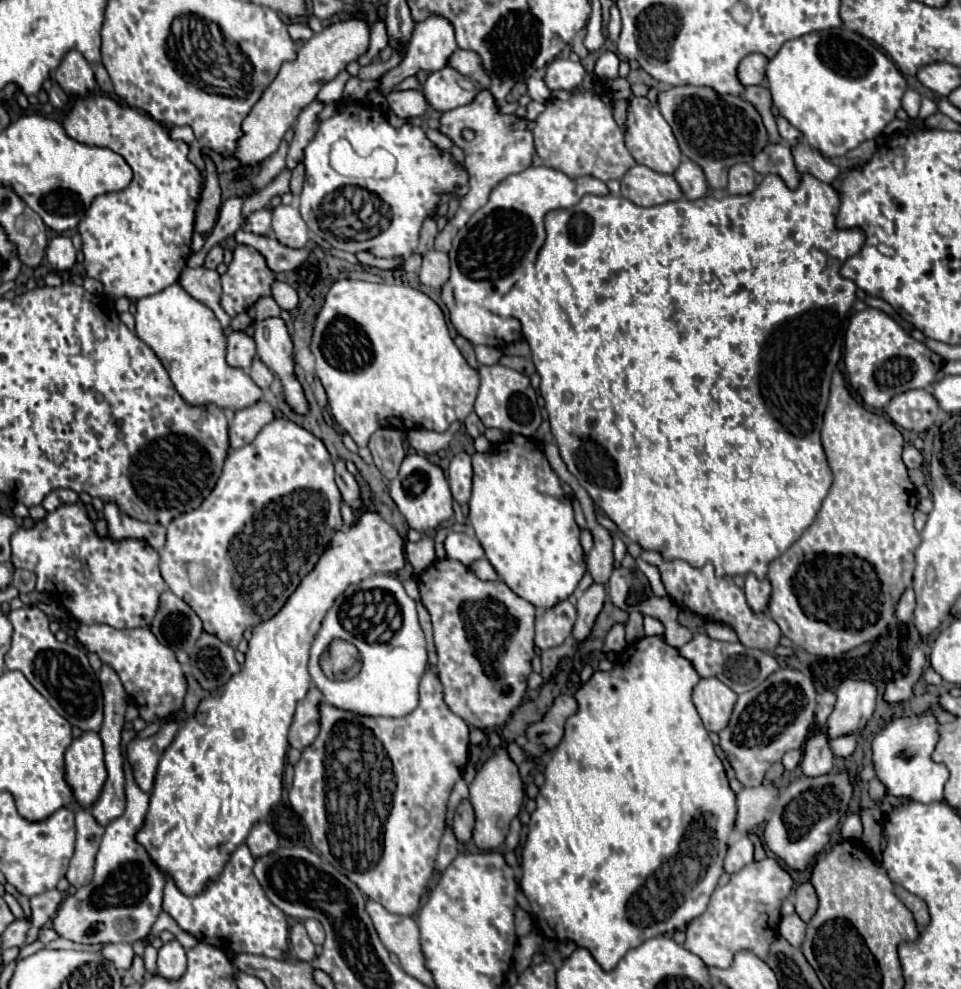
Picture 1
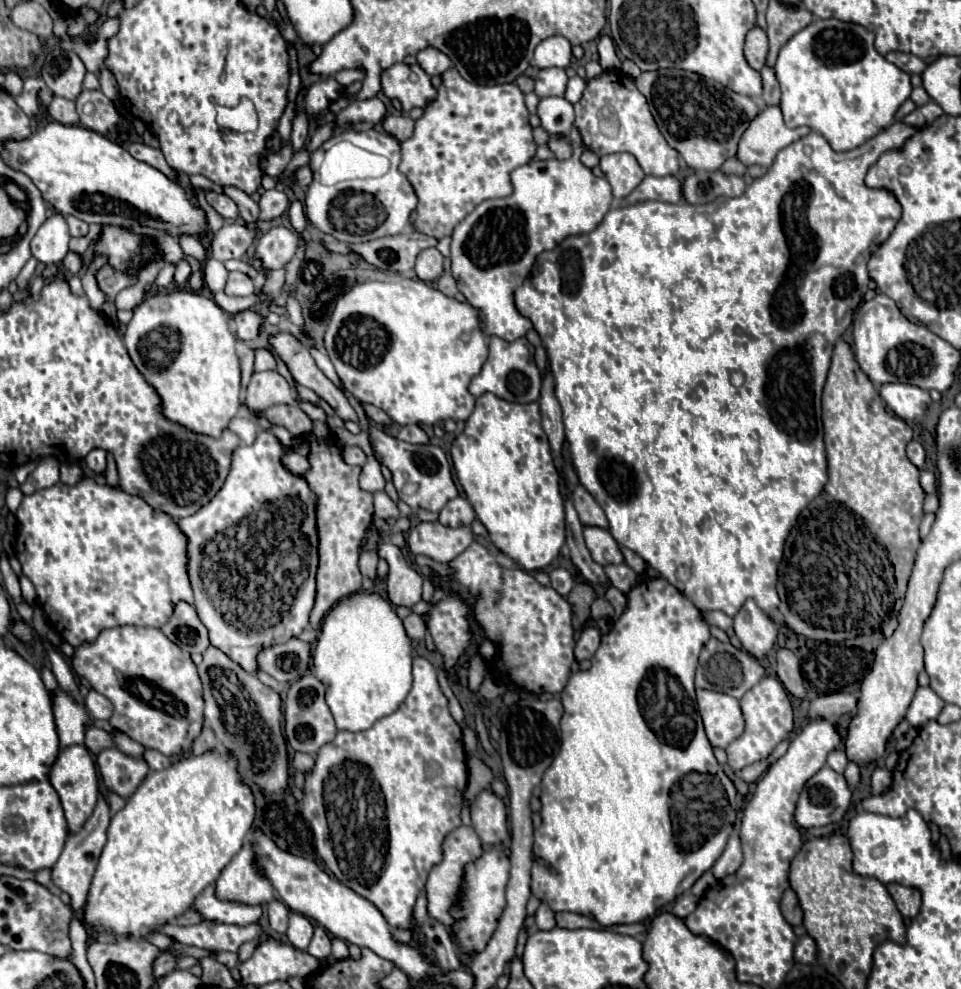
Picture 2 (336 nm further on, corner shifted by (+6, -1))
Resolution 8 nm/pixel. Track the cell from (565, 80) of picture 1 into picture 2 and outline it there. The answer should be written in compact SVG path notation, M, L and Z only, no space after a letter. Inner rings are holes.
M550 67L550 69L542 69L542 71L536 75L534 81L536 81L536 85L534 85L534 93L536 93L538 97L564 95L568 75L566 75L564 69Z

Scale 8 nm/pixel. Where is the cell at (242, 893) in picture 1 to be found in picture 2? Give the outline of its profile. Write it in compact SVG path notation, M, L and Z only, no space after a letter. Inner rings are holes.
M208 885L196 899L192 909L200 915L202 921L214 921L224 925L246 927L258 923L262 917L260 905L246 905L236 901L222 901L216 897L216 885Z

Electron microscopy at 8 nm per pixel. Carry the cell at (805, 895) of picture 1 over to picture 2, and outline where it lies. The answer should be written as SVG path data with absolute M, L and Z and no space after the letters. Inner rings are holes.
M786 889L784 891L782 901L780 901L780 909L782 909L784 919L790 925L802 925L802 909L800 909L800 903L798 903L796 893L792 889Z

